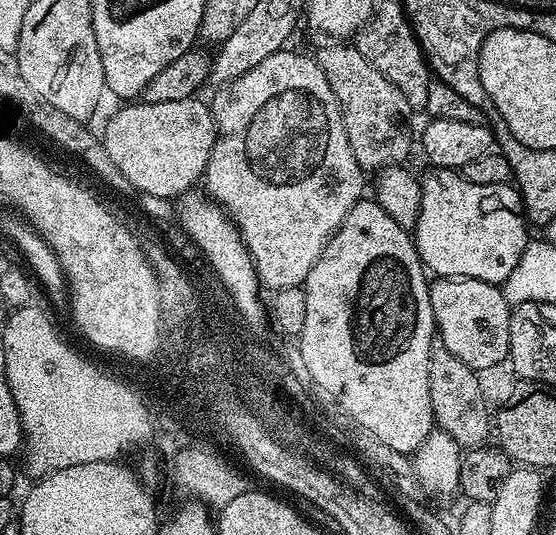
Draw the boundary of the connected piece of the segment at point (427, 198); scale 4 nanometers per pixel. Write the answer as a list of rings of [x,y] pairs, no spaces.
[[[450,168],[431,170],[427,177],[422,177],[421,185],[421,214],[413,229],[419,259],[432,273],[435,271],[434,275],[439,278],[464,276],[502,285],[521,261],[522,252],[526,250],[529,241],[529,224],[518,191],[511,184],[481,186],[477,182],[469,182],[458,171]]]

